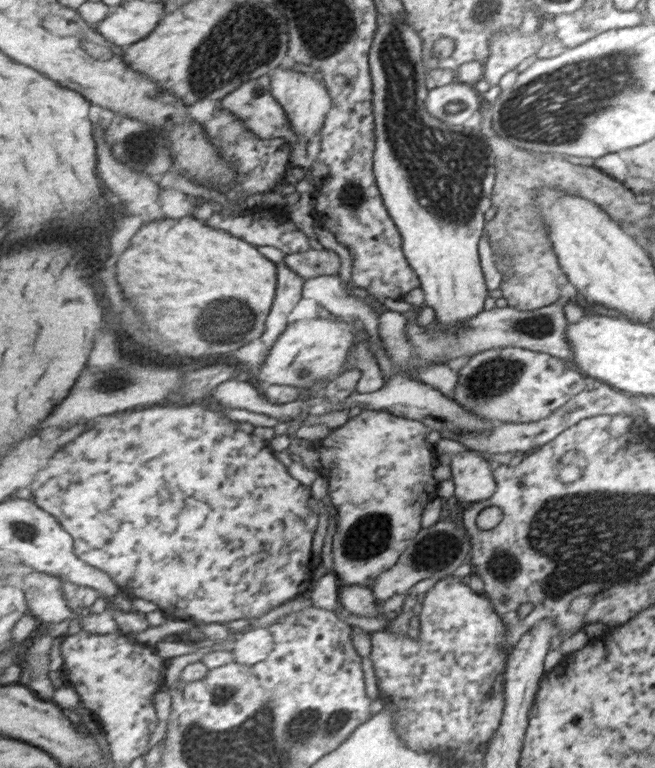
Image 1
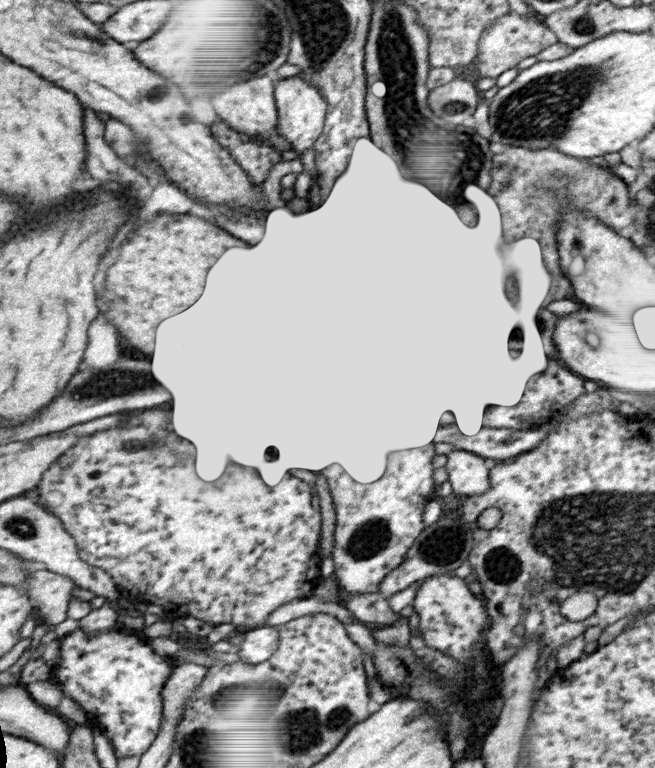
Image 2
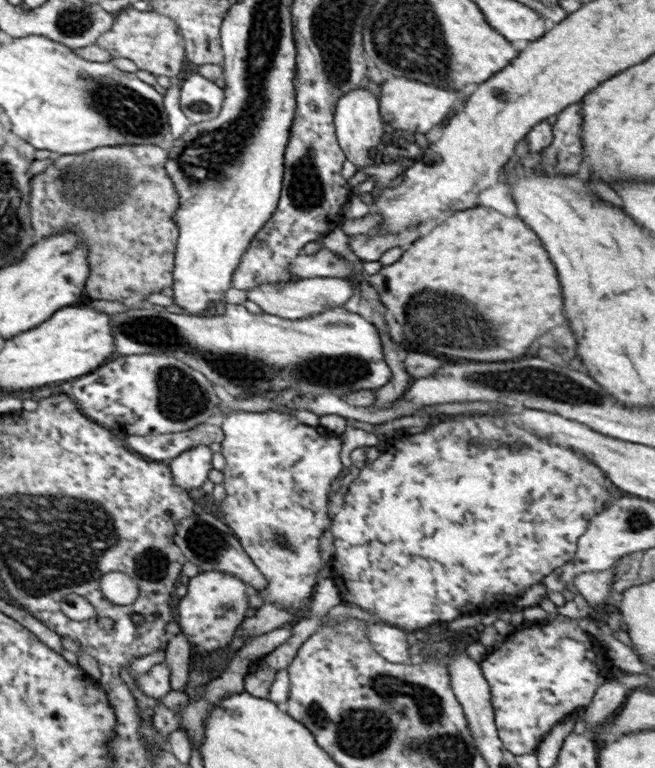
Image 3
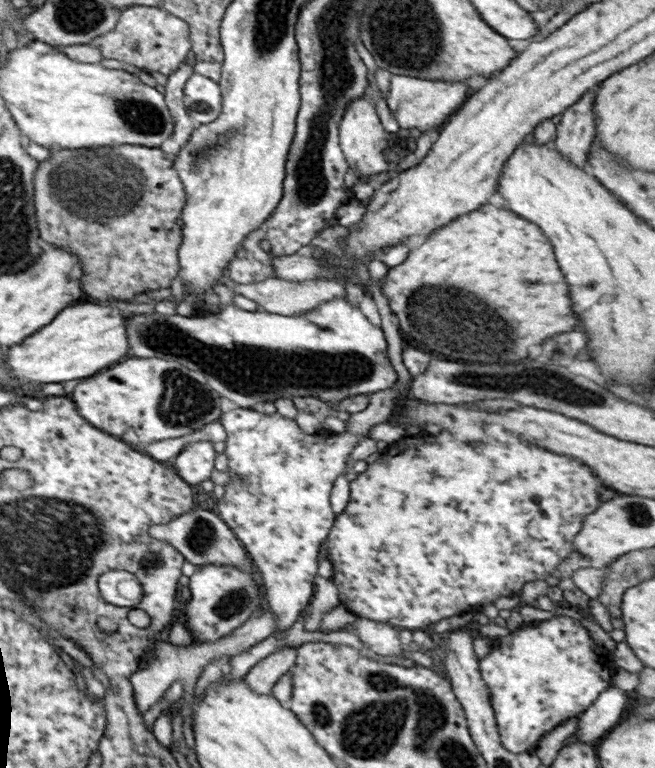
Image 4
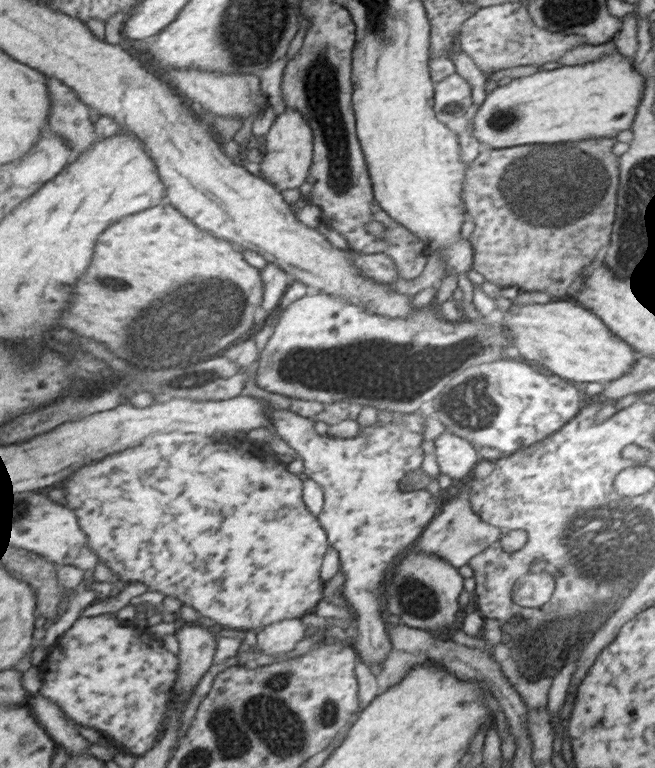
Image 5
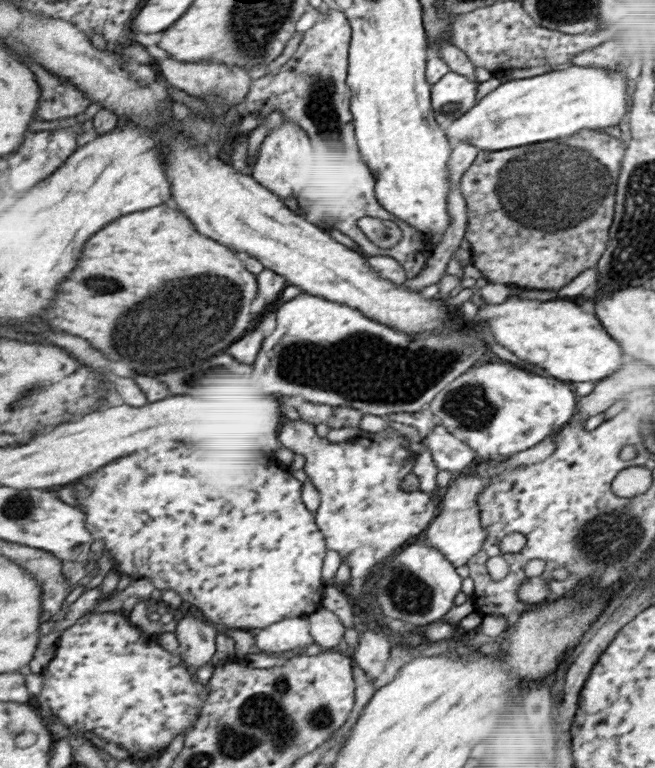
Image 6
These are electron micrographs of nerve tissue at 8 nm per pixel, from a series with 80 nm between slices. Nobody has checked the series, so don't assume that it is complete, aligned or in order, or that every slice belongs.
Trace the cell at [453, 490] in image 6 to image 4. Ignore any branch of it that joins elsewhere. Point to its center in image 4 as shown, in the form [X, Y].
[199, 536]

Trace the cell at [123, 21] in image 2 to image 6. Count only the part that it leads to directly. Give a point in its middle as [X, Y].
[167, 5]

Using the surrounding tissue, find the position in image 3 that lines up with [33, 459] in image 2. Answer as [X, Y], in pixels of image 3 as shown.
[621, 459]

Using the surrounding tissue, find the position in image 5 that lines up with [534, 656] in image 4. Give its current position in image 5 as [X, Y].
[120, 656]

